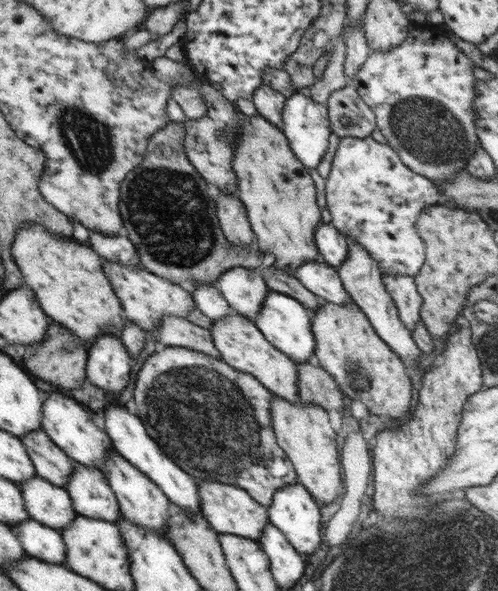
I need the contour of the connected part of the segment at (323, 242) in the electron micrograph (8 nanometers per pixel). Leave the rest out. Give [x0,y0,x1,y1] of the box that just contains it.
[314,221,348,269]

